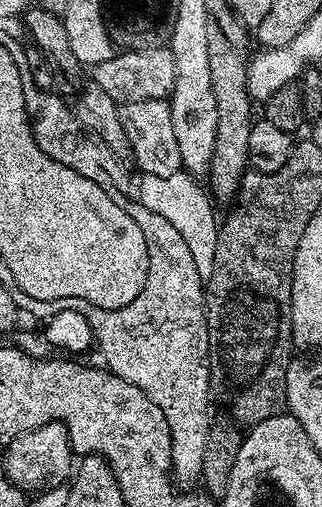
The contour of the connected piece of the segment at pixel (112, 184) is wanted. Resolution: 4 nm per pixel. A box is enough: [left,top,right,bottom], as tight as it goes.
[23,82,125,203]

